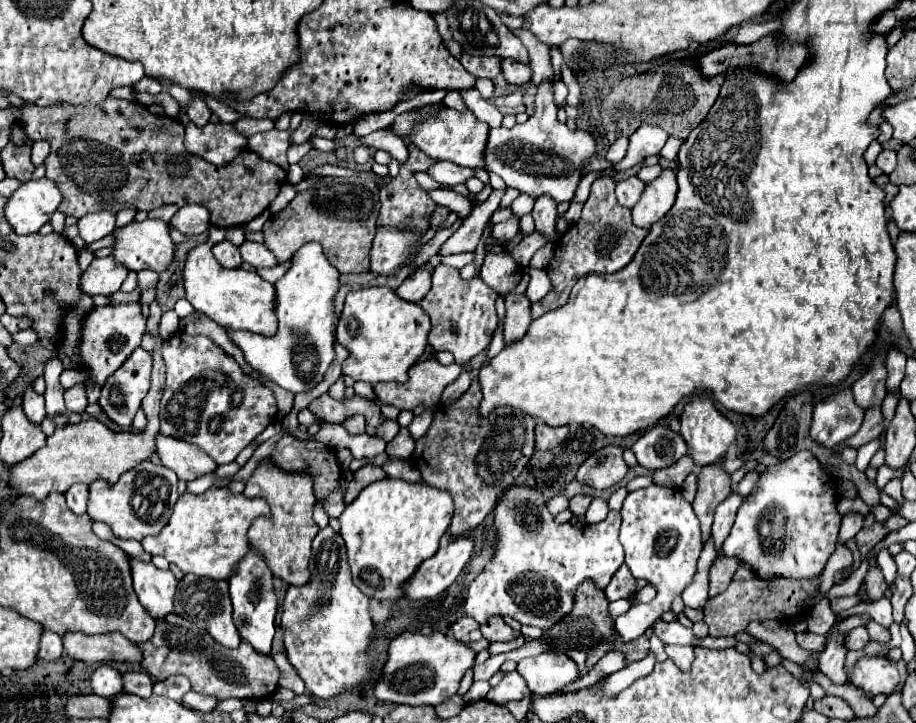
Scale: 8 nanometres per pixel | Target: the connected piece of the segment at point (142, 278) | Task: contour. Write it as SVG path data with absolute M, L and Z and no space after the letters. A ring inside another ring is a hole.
M139 271L137 272L137 279L141 293L144 293L157 285L158 274L154 271Z

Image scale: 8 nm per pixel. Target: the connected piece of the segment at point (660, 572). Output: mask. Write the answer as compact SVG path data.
M650 485L644 491L628 493L622 507L620 543L626 553L626 565L634 579L644 579L656 587L656 597L646 605L634 605L628 613L616 619L616 629L624 643L632 643L656 621L664 611L670 611L670 603L680 595L696 573L696 561L702 551L700 523L692 511L692 505L682 497L678 489Z

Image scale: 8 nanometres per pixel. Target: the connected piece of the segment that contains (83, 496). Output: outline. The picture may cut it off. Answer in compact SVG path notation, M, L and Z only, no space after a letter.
M72 485L72 489L68 489L66 501L68 507L76 513L76 515L84 515L88 511L88 485Z

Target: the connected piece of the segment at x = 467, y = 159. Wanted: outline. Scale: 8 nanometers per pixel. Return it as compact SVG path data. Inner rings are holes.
M444 107L442 111L428 117L428 121L422 121L414 129L414 133L410 135L410 143L414 143L426 155L438 161L452 161L456 165L472 167L472 169L486 169L484 151L486 151L488 131L490 131L490 125L478 121L472 111L456 111L456 109Z

